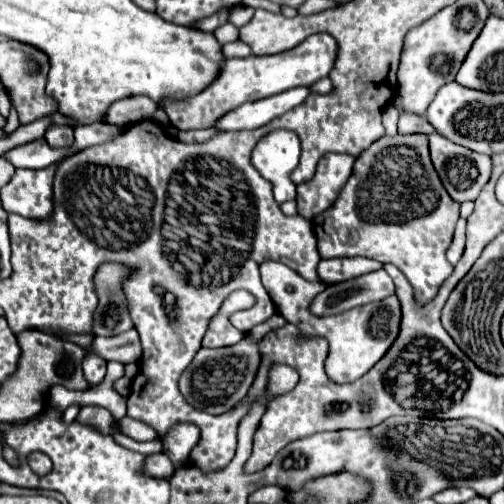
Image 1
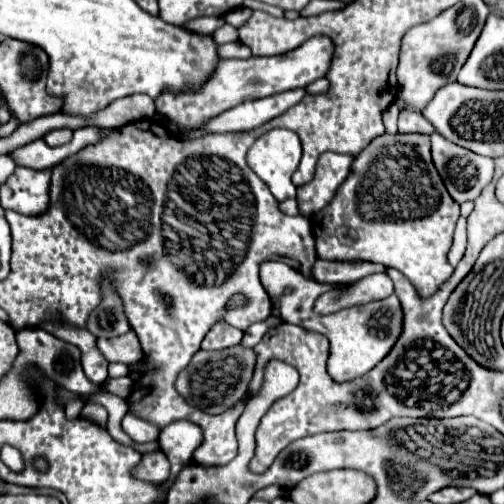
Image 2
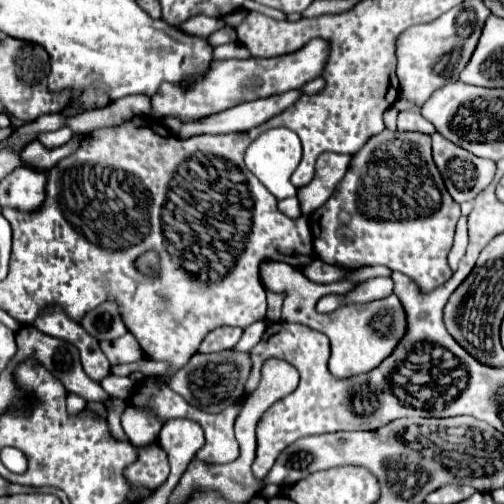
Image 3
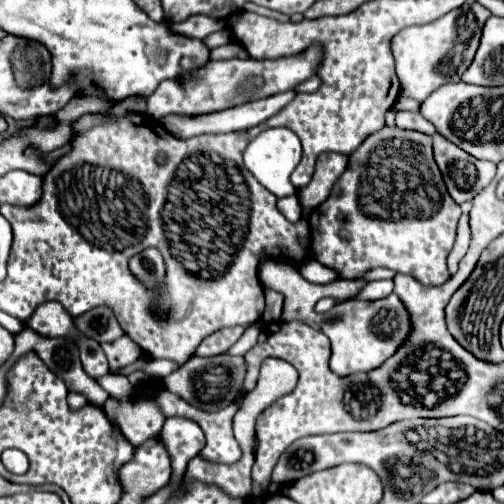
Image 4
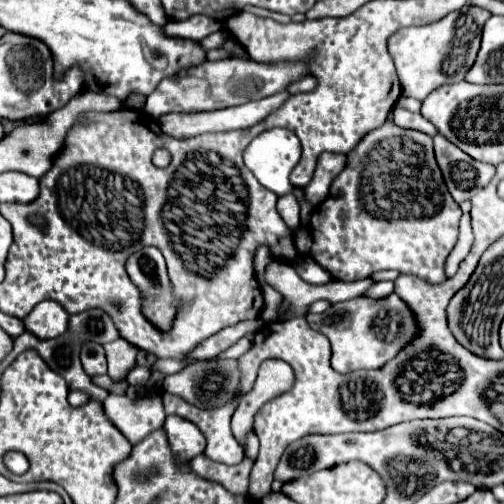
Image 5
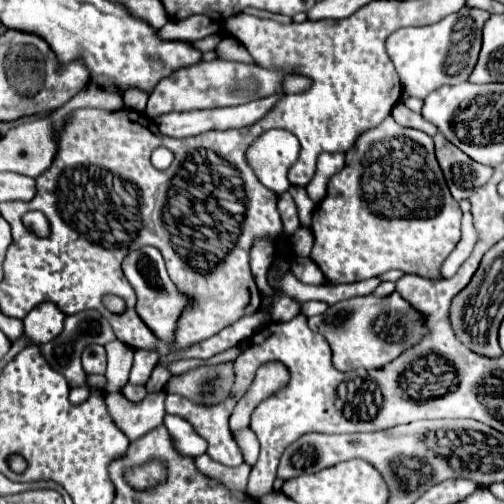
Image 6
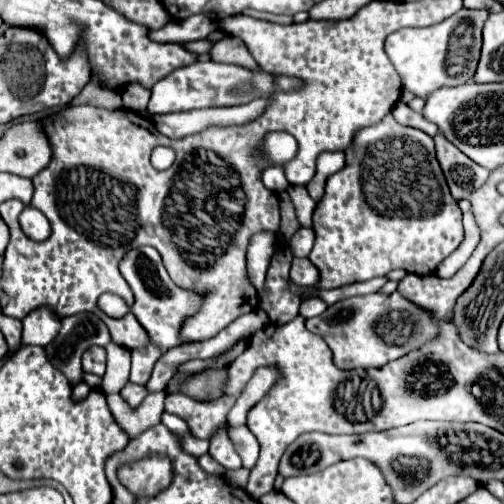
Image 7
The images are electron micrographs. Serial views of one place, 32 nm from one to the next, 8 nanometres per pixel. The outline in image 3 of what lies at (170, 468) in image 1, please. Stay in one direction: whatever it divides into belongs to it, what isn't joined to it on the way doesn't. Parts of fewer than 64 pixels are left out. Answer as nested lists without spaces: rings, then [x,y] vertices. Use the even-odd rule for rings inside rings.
[[[150,444],[138,450],[138,460],[128,468],[128,478],[132,480],[132,484],[156,490],[166,482],[168,472],[170,464],[166,452],[158,444]]]

